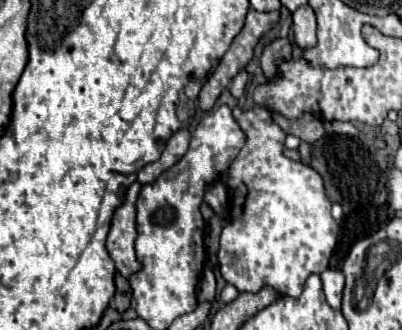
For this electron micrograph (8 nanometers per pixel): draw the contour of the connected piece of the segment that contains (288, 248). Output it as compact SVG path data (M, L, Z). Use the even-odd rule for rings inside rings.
M255 106L251 110L233 108L233 116L247 136L235 166L225 172L225 184L231 190L231 214L221 232L219 268L227 284L233 284L239 292L257 294L263 286L275 288L279 294L299 298L303 284L311 274L321 274L329 266L331 252L337 244L339 224L331 216L331 202L325 194L321 176L301 162L293 162L283 154L285 132L275 124L273 114L267 108Z

